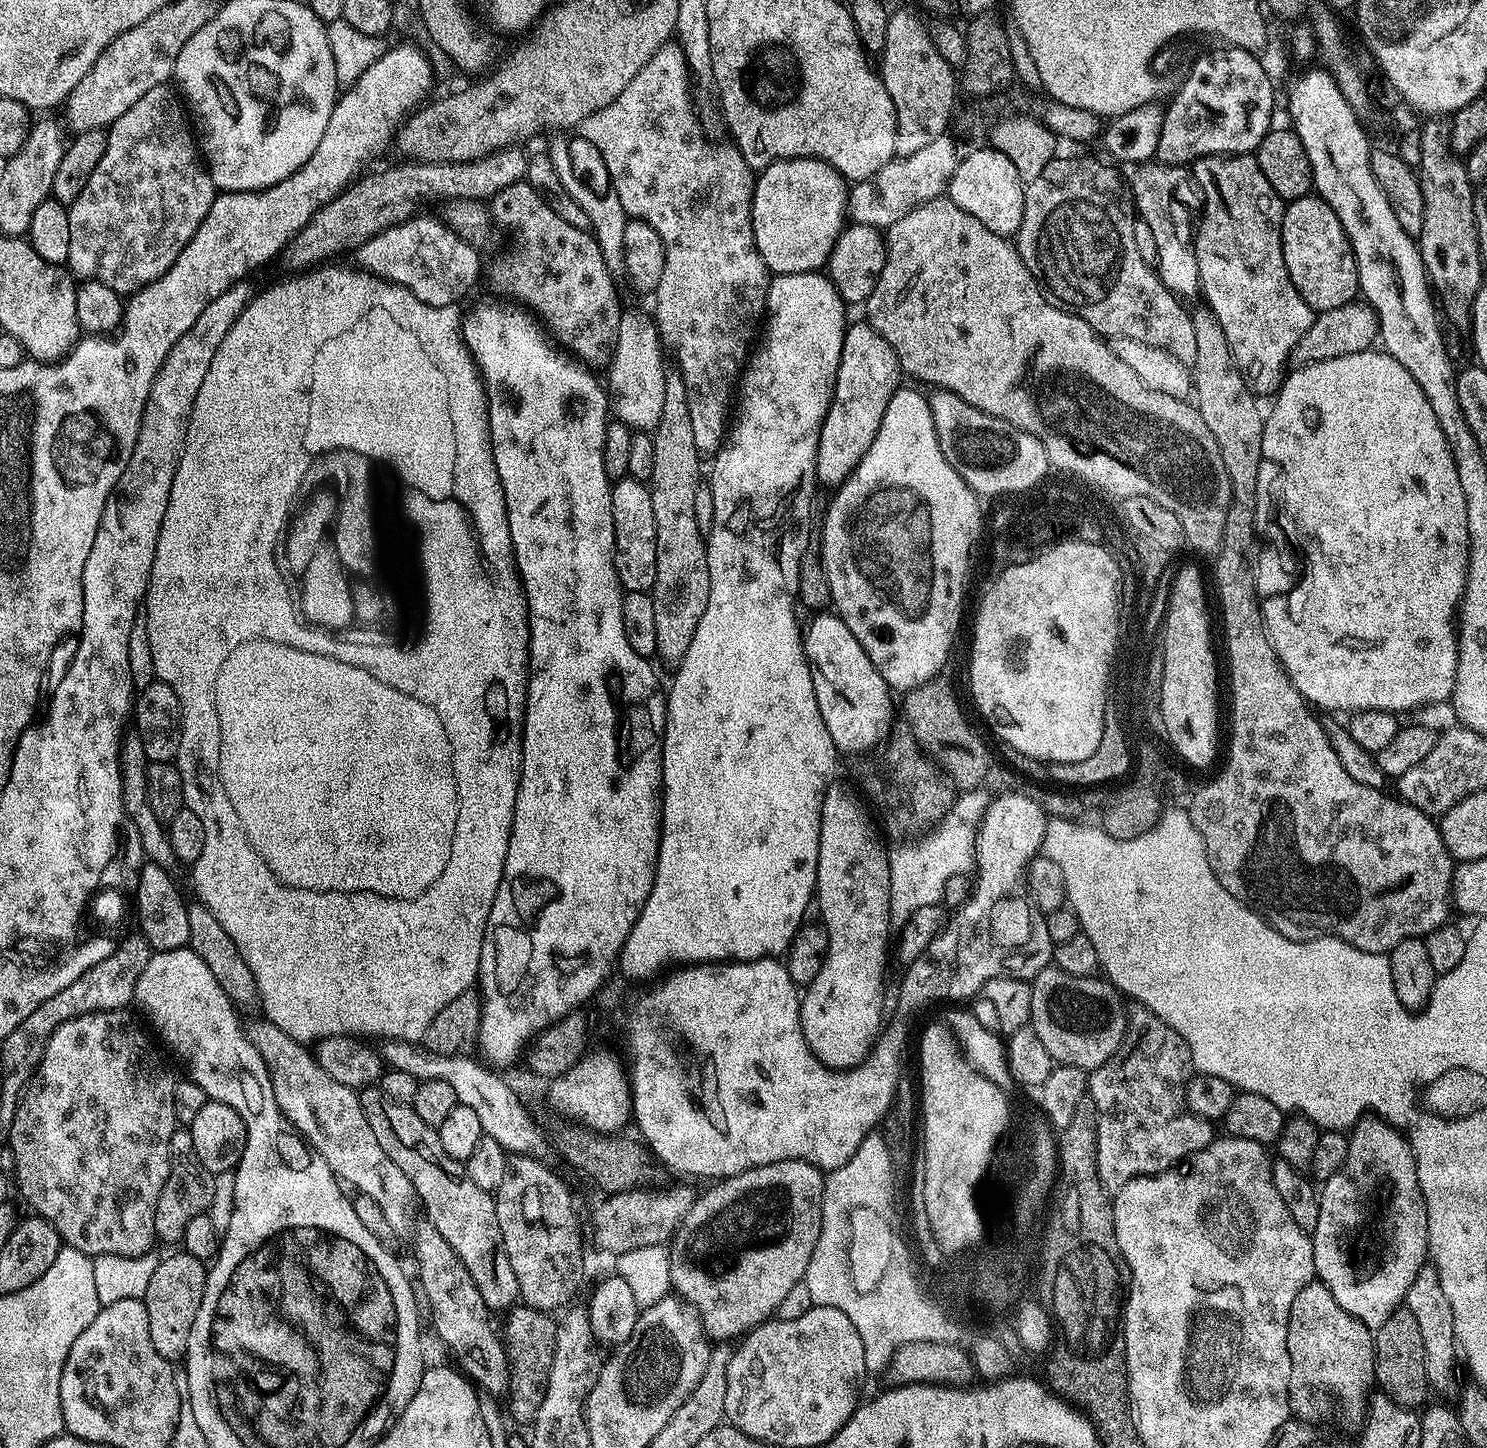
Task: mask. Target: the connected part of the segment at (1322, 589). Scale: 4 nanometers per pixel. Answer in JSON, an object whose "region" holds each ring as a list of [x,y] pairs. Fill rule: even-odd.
{"region":[[[1369,350],[1358,354],[1346,354],[1342,358],[1330,358],[1322,362],[1314,362],[1313,364],[1307,364],[1305,368],[1289,371],[1284,378],[1284,385],[1281,386],[1280,393],[1277,394],[1276,401],[1272,404],[1272,409],[1267,409],[1266,412],[1264,433],[1262,434],[1262,450],[1264,451],[1264,459],[1280,461],[1280,464],[1284,466],[1287,479],[1290,481],[1290,499],[1301,506],[1307,506],[1310,503],[1314,506],[1314,515],[1311,516],[1310,514],[1307,521],[1307,533],[1311,535],[1314,546],[1312,576],[1316,576],[1316,584],[1312,584],[1312,600],[1308,600],[1308,612],[1304,612],[1304,624],[1300,624],[1300,628],[1292,628],[1292,624],[1288,624],[1288,620],[1284,620],[1284,628],[1276,628],[1276,624],[1272,624],[1272,629],[1268,631],[1268,636],[1276,636],[1276,641],[1272,644],[1280,644],[1280,649],[1277,652],[1284,652],[1284,656],[1280,660],[1288,660],[1288,656],[1296,656],[1296,660],[1288,660],[1288,665],[1284,667],[1284,670],[1291,680],[1300,680],[1300,676],[1308,676],[1308,680],[1312,680],[1312,676],[1316,676],[1316,680],[1320,680],[1320,676],[1324,676],[1324,684],[1332,684],[1332,680],[1340,680],[1340,668],[1348,668],[1348,672],[1352,672],[1352,676],[1344,676],[1344,680],[1352,680],[1352,684],[1348,684],[1348,688],[1344,688],[1344,692],[1328,692],[1328,688],[1324,688],[1324,692],[1307,692],[1304,695],[1307,701],[1310,697],[1316,696],[1315,707],[1320,710],[1336,707],[1345,708],[1345,713],[1348,714],[1361,712],[1362,710],[1401,714],[1400,712],[1408,712],[1411,708],[1420,708],[1423,704],[1440,704],[1443,700],[1445,703],[1451,697],[1456,685],[1456,667],[1458,666],[1458,654],[1460,653],[1458,647],[1458,609],[1461,600],[1464,598],[1464,587],[1468,584],[1468,527],[1466,526],[1466,494],[1462,494],[1462,486],[1458,482],[1456,463],[1452,457],[1452,451],[1448,448],[1442,426],[1438,426],[1438,418],[1434,418],[1434,410],[1430,410],[1430,402],[1426,398],[1426,394],[1422,394],[1422,386],[1418,386],[1418,382],[1414,382],[1414,378],[1410,378],[1410,370],[1406,370],[1406,366],[1402,366],[1402,362],[1398,362],[1389,352],[1383,350]],[[1300,640],[1344,640],[1344,652],[1332,652],[1332,656],[1328,656],[1328,652],[1316,652],[1316,656],[1312,656],[1312,652],[1308,652],[1308,656],[1304,656],[1304,652],[1300,652]]]}

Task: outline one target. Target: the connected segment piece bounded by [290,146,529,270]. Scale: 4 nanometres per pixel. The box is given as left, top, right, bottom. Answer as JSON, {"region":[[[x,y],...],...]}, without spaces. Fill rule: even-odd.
{"region":[[[516,146],[497,148],[488,156],[453,164],[403,162],[393,168],[384,168],[373,176],[361,175],[344,192],[320,208],[308,225],[296,235],[290,245],[292,260],[300,267],[298,269],[304,270],[327,261],[324,260],[327,256],[336,256],[339,252],[351,253],[370,238],[411,220],[423,209],[420,208],[423,204],[432,204],[435,200],[487,201],[506,190],[506,186],[521,183],[527,177],[529,157],[523,156],[518,149]]]}

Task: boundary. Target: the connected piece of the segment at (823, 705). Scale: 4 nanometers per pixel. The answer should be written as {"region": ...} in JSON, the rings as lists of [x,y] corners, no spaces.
{"region":[[[831,611],[813,615],[803,629],[802,639],[810,678],[814,678],[814,698],[818,698],[818,710],[822,713],[822,722],[826,722],[826,730],[830,730],[834,746],[841,753],[875,749],[894,726],[893,693],[888,683],[878,674],[874,662],[870,662],[858,638],[850,634],[850,626]]]}

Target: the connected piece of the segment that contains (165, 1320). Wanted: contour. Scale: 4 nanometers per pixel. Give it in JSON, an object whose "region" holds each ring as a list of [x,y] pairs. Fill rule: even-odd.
{"region":[[[183,1250],[176,1251],[173,1256],[165,1255],[160,1259],[142,1297],[146,1318],[150,1318],[150,1342],[154,1342],[154,1350],[169,1362],[180,1362],[187,1357],[190,1330],[194,1330],[194,1318],[198,1318],[198,1306],[202,1306],[204,1283],[208,1277],[205,1261]]]}

